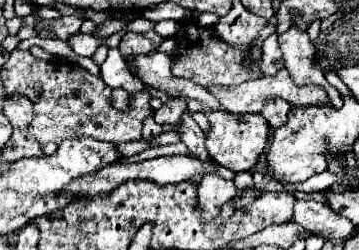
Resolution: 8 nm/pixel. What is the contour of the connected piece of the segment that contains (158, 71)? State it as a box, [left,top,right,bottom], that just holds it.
[124,53,220,109]

